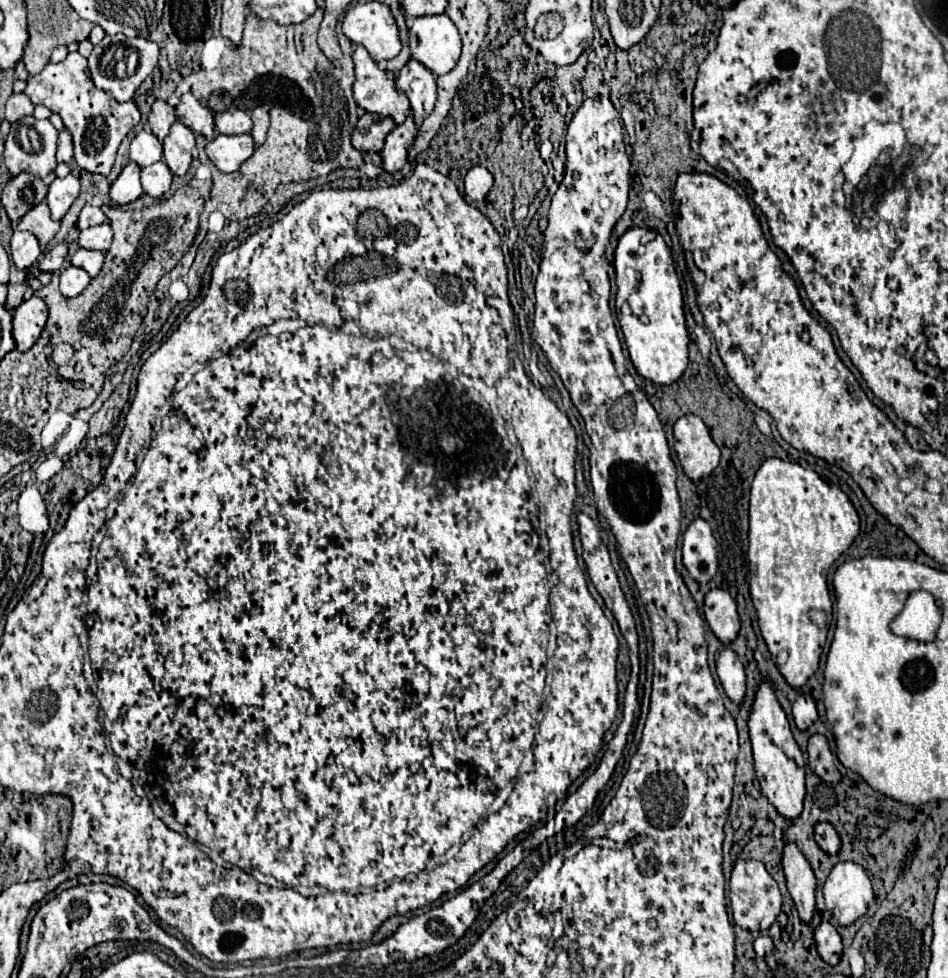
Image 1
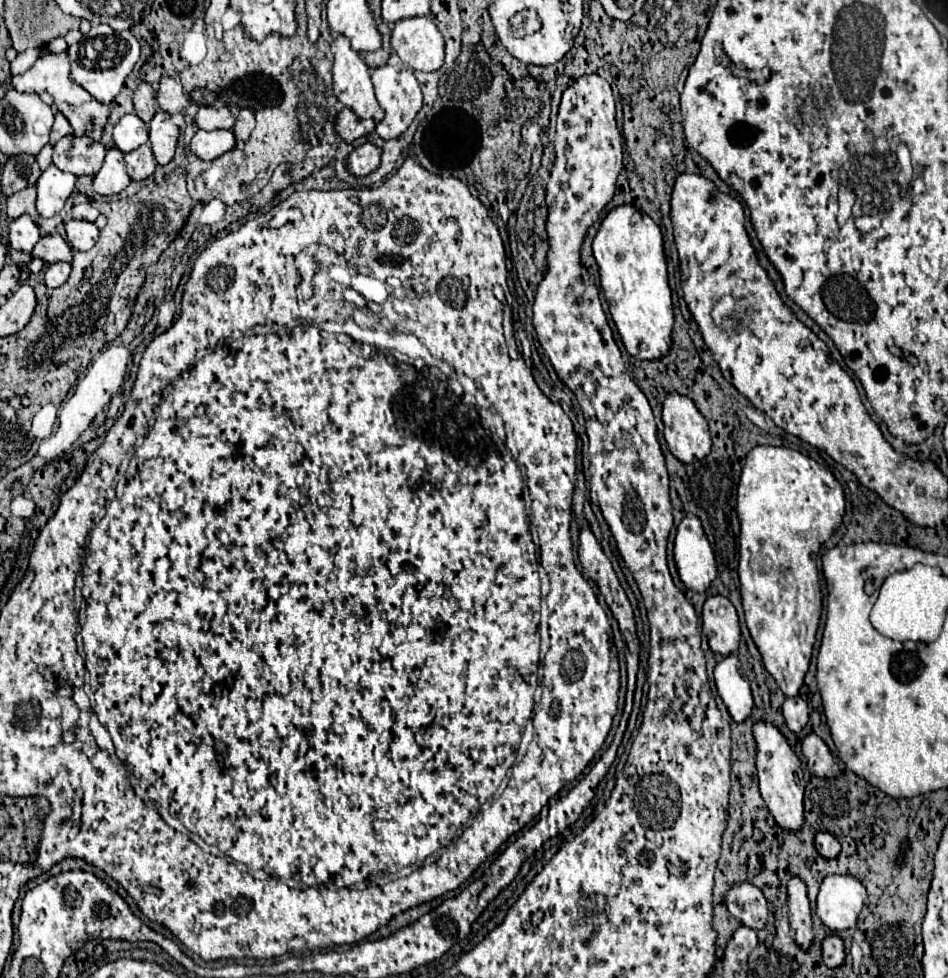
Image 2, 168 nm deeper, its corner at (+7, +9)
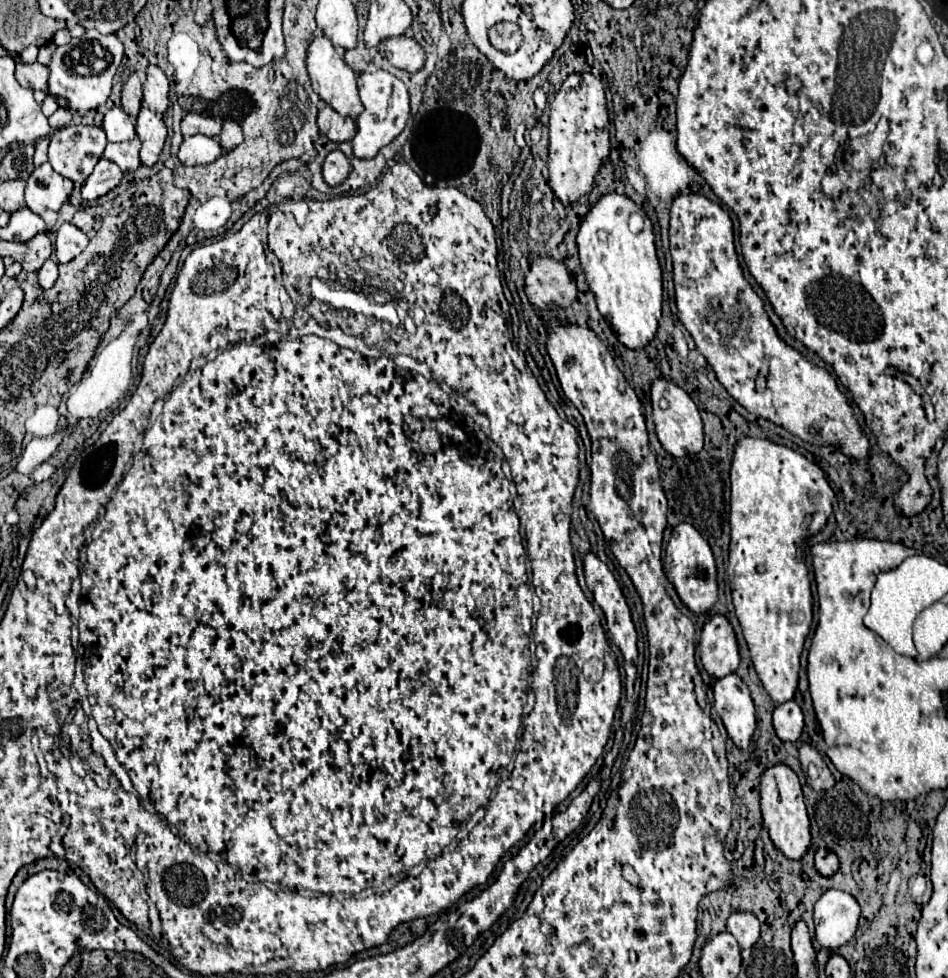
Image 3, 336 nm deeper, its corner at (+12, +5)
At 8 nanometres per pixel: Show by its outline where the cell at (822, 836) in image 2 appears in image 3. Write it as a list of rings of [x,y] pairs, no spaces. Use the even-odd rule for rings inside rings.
[[[828,849],[816,851],[816,869],[824,877],[832,877],[838,871],[838,857]]]

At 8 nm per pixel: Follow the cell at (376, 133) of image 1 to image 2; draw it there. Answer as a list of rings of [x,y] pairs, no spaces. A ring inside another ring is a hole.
[[[343,107],[337,117],[337,135],[347,143],[353,143],[355,139],[373,133],[373,129],[375,129],[373,119],[357,119],[357,115],[349,107]]]

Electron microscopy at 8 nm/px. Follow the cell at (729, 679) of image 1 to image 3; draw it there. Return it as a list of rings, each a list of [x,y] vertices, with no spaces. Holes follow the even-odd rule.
[[[736,673],[716,681],[714,709],[718,711],[734,745],[748,749],[756,731],[756,713],[748,685]]]

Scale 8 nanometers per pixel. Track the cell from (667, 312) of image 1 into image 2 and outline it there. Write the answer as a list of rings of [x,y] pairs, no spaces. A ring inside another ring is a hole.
[[[633,205],[609,211],[593,239],[593,255],[599,265],[609,313],[627,353],[639,361],[657,361],[669,353],[673,343],[673,301],[661,229],[649,215],[643,215],[635,225],[629,223],[635,215],[637,209]]]

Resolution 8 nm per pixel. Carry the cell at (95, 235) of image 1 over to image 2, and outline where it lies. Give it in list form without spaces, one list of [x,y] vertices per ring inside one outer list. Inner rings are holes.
[[[73,219],[65,225],[65,229],[67,229],[67,239],[69,239],[71,247],[77,251],[89,251],[99,239],[97,225],[89,223],[89,221]]]

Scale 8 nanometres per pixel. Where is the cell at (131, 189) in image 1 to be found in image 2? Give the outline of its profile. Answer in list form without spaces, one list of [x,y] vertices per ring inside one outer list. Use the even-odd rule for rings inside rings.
[[[117,147],[107,151],[103,167],[95,175],[95,181],[93,181],[95,193],[99,193],[99,195],[119,195],[131,183],[123,157],[125,157],[125,153],[119,151]]]

